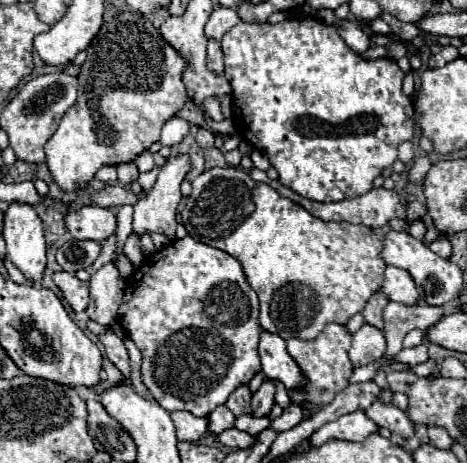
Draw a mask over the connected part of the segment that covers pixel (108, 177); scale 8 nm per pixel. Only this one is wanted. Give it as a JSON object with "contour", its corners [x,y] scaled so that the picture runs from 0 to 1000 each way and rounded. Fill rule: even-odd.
{"contour":[[[238,356],[238,361],[216,361],[203,382],[208,382],[216,395],[225,395],[225,400],[246,395],[246,391],[251,391],[251,365],[246,365],[242,356]]]}

